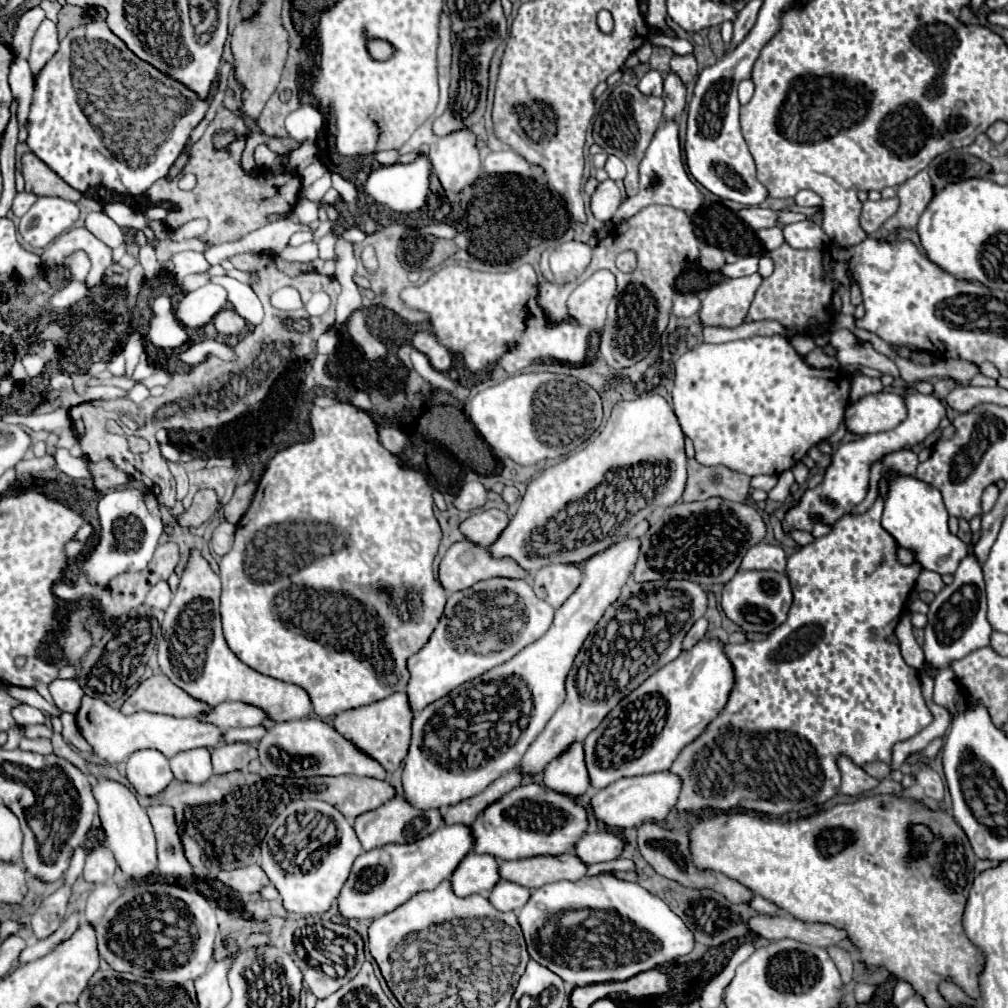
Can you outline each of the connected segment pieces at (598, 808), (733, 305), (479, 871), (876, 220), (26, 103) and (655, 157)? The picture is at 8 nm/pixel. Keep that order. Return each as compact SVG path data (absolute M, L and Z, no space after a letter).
M658 771L650 775L640 777L624 777L604 789L600 789L592 797L592 811L598 821L610 825L610 827L638 827L646 821L662 821L668 811L676 805L676 799L682 789L682 779L674 775L672 771Z
M760 273L738 277L738 279L724 279L722 283L706 289L700 309L700 321L704 327L736 327L744 323L746 311L752 303L752 297L762 283Z
M470 851L470 855L462 859L462 863L452 875L452 889L460 897L474 895L474 893L488 895L498 881L500 875L498 875L496 857Z
M898 197L892 199L878 199L878 201L864 201L860 225L866 233L874 233L882 227L886 219L890 219L898 211Z
M14 57L14 63L10 63L10 73L8 73L8 83L18 99L18 123L20 123L20 141L26 141L28 131L24 127L24 121L28 119L30 103L32 103L32 91L34 91L34 79L30 75L30 67L26 59Z
M664 121L658 131L654 133L654 139L650 141L644 159L640 161L640 189L638 195L630 197L626 203L622 203L618 207L618 211L614 213L612 221L620 223L630 219L632 215L636 215L640 209L648 207L648 205L670 205L676 209L682 209L686 213L696 213L698 207L704 203L704 197L700 195L700 191L694 187L692 179L688 177L684 165L682 165L682 151L680 151L679 126L676 121Z

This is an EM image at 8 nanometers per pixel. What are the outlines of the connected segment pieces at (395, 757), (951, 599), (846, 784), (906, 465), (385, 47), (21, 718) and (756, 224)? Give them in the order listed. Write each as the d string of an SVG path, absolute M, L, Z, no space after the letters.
M394 693L378 703L370 703L366 707L356 707L350 711L342 711L334 719L334 727L350 739L358 749L366 751L370 757L374 757L378 763L384 765L388 773L394 773L402 761L406 759L406 751L410 747L410 725L412 725L414 713L410 711L410 703L406 699L406 693Z
M970 555L960 561L960 567L954 573L954 581L946 585L936 599L930 603L928 625L924 627L924 655L928 665L934 669L934 703L948 709L950 715L958 713L958 683L952 671L952 663L966 657L970 651L986 647L990 641L992 627L986 619L986 591L982 567Z
M840 757L838 759L838 769L842 775L842 783L840 783L840 793L850 795L850 797L858 797L866 791L870 791L872 787L878 785L878 779L866 775L866 771L858 765L854 765L848 757Z
M900 449L894 453L888 453L884 457L884 469L882 473L900 473L900 475L914 475L918 467L918 457L910 449Z
M378 39L368 41L368 47L370 47L372 57L378 59L378 61L384 61L384 59L388 59L388 57L394 53L394 49L390 47L390 43L386 43L386 41L378 41Z
M18 705L18 707L14 707L12 709L12 717L14 717L14 721L18 725L38 725L38 723L44 725L46 723L44 715L38 709L30 707L30 705Z
M752 207L752 209L742 209L740 217L746 225L750 225L752 229L768 229L778 225L778 213L764 209L764 207Z

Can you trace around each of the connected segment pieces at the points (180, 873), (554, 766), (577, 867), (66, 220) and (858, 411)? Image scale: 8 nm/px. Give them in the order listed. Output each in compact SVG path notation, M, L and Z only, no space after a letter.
M156 805L146 809L150 823L156 833L158 843L158 873L162 877L182 877L194 879L194 869L184 855L184 847L178 835L178 825L174 823L174 809L166 805Z
M572 743L562 755L552 759L544 769L544 783L558 793L580 797L590 785L582 743Z
M566 853L560 857L530 857L520 861L500 861L500 875L528 889L538 889L546 883L554 883L560 879L576 881L582 879L586 871L588 865L582 859L578 859L576 853Z
M38 197L30 211L20 219L18 231L32 247L46 247L60 233L68 231L78 219L78 207L72 201L56 197Z
M880 391L876 395L866 395L856 403L846 407L848 431L858 435L870 435L894 429L906 419L904 397L890 391Z

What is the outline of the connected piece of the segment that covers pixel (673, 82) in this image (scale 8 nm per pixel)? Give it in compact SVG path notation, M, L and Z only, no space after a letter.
M670 71L664 79L664 119L678 119L680 111L686 105L686 85L682 83L682 79Z

